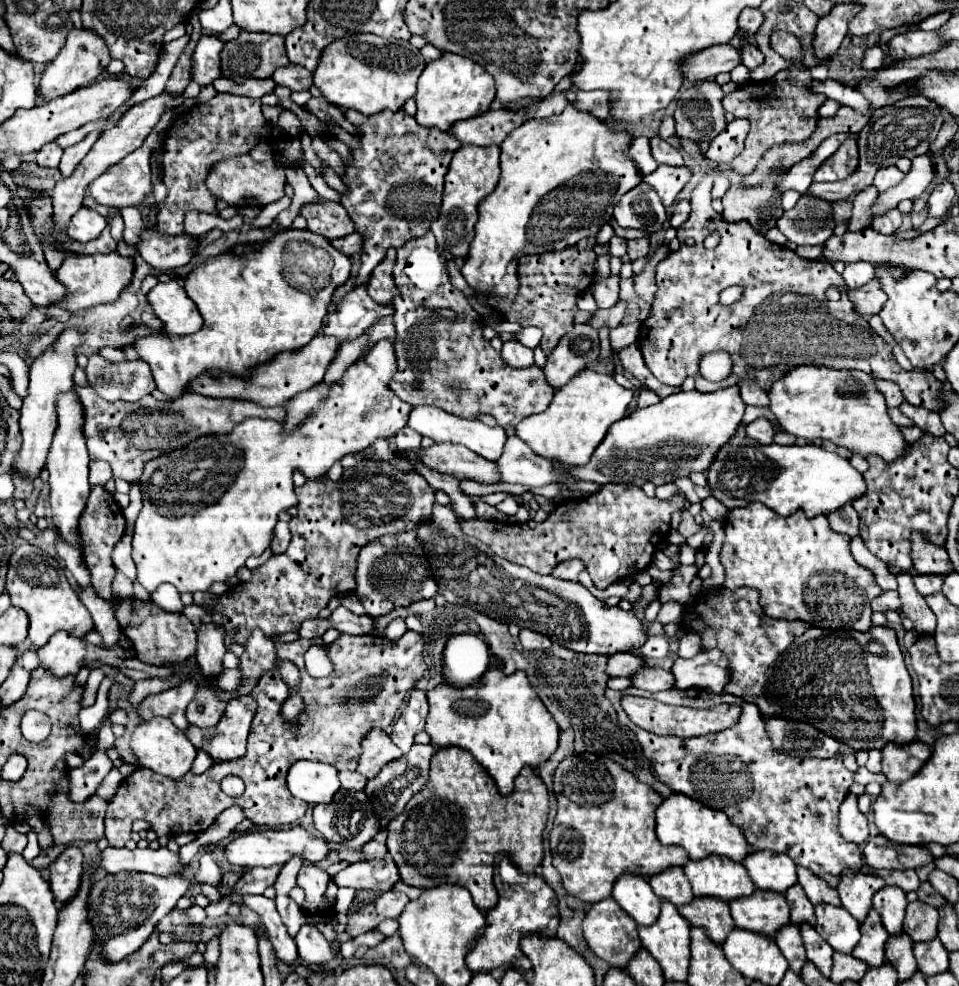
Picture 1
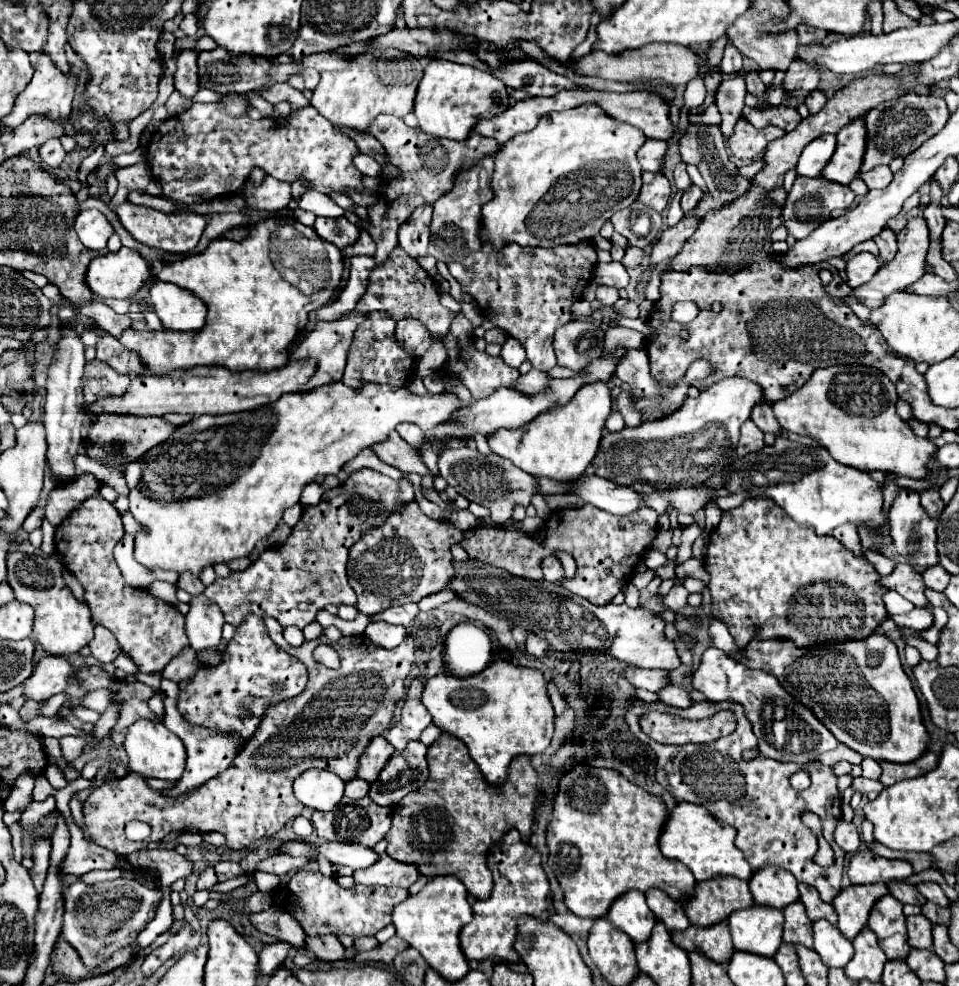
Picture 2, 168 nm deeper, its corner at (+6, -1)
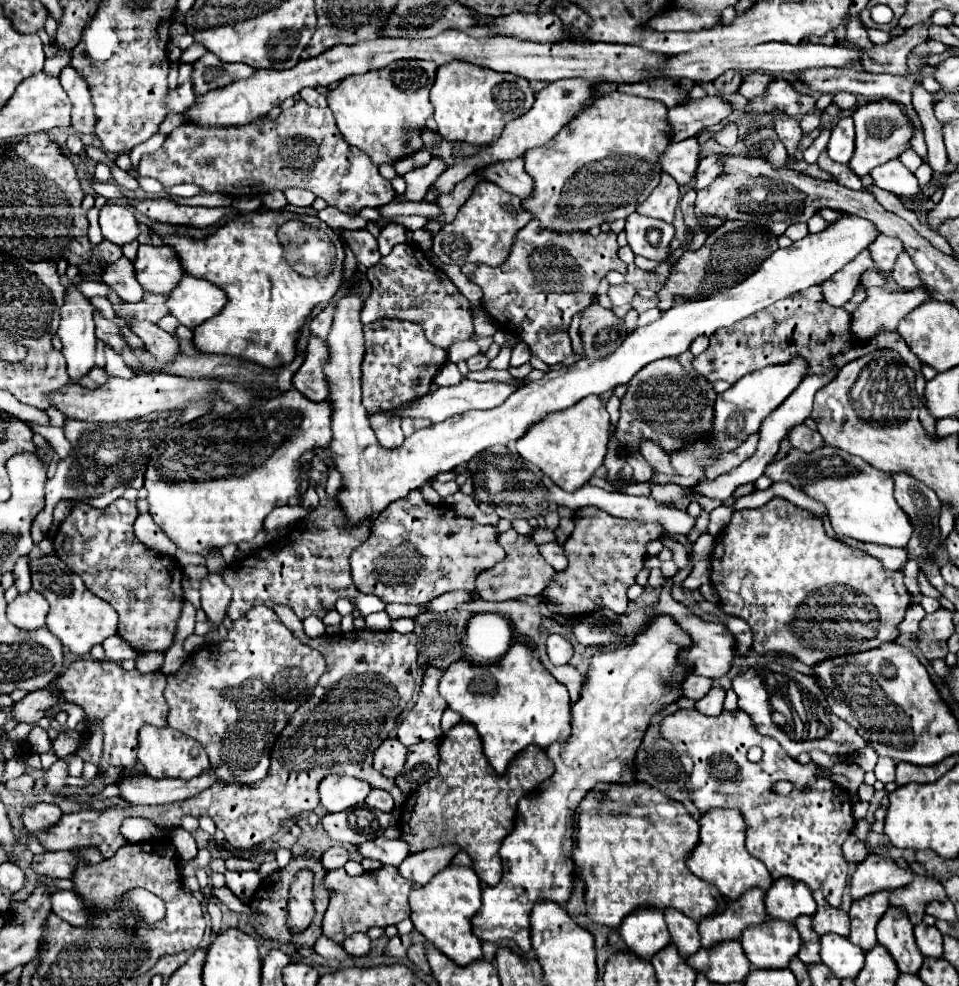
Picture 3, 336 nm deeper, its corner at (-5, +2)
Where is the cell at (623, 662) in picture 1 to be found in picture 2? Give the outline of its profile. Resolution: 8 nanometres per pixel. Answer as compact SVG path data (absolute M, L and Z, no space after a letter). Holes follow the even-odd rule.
M627 667L623 675L633 687L641 687L641 689L647 689L647 691L653 691L653 693L657 693L661 687L665 687L669 683L667 671L657 671L657 669Z

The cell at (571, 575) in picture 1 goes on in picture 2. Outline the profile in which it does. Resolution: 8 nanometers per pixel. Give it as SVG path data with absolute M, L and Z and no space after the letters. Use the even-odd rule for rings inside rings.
M557 557L543 559L543 573L545 573L545 581L551 581L551 583L561 583L565 577L563 565Z

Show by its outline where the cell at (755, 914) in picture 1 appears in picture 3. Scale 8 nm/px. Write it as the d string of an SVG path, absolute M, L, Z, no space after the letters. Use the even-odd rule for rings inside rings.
M768 918L760 926L746 928L740 944L754 968L778 970L788 968L788 962L798 954L802 940L792 922Z

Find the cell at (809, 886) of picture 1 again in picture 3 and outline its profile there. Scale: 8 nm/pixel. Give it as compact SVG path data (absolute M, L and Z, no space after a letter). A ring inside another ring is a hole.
M814 892L812 896L814 896L816 904L818 904L816 914L812 916L814 932L818 936L830 934L830 932L838 934L838 936L848 936L848 932L850 932L850 918L848 918L848 914L844 910L840 910L840 908L832 908L824 900L822 892Z

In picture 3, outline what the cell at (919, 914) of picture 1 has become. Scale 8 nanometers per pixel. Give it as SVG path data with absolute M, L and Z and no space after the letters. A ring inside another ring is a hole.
M924 922L914 926L914 938L922 956L940 958L942 956L942 934L936 926L926 926Z

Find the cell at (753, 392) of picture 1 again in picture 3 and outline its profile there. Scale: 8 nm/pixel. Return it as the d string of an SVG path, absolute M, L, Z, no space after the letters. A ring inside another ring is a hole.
M798 424L796 428L792 428L790 434L788 434L788 440L800 452L814 452L816 448L822 448L824 446L822 436L816 430L808 428L806 424Z

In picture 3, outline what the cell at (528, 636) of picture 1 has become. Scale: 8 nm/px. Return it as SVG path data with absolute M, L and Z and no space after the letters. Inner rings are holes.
M550 634L546 646L552 664L568 664L570 658L574 656L574 646L560 634Z

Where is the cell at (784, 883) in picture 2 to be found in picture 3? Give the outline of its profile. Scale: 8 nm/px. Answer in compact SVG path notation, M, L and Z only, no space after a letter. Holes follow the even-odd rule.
M782 878L776 880L766 892L766 912L774 920L794 922L798 916L814 916L816 902L806 884L796 884L796 880Z

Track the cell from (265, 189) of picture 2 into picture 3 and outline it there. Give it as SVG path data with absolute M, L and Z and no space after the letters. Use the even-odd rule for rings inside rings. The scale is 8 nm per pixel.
M288 188L288 190L284 190L284 194L292 206L312 206L312 202L316 200L314 194L310 194L308 190L302 190L302 188Z

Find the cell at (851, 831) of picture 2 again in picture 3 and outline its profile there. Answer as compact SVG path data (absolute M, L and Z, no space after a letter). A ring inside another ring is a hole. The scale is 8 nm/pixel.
M850 834L848 840L846 840L844 846L842 846L842 854L844 854L846 862L850 862L850 864L860 864L860 862L868 856L868 848L866 848L864 842L858 842L854 834Z

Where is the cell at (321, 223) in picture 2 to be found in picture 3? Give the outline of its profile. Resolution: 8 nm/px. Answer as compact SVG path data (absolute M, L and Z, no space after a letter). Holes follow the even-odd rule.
M342 230L340 234L344 236L346 244L354 252L354 256L356 256L360 266L372 268L372 264L378 264L378 260L382 256L378 252L376 238L368 230Z

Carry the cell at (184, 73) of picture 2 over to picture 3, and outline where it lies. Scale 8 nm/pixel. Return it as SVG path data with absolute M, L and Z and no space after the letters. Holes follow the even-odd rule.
M180 64L180 74L178 74L178 86L174 92L168 92L166 96L166 108L170 112L184 112L194 104L194 90L192 90L192 64Z

